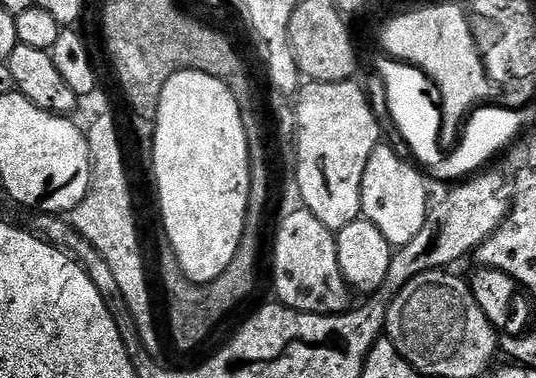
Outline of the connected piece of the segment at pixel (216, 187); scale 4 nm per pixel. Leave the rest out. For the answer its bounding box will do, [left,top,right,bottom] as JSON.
[151,71,249,283]

